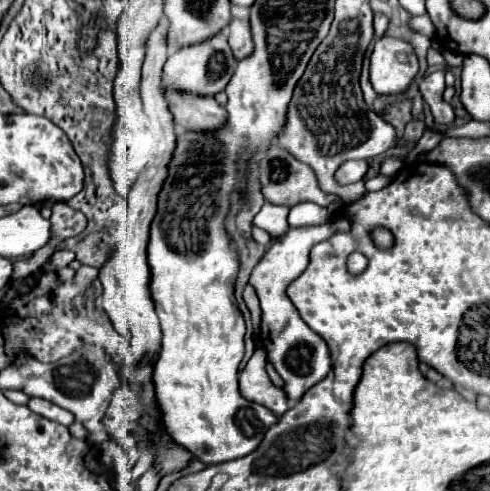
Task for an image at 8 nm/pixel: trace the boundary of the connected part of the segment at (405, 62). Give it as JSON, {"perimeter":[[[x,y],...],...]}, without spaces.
{"perimeter":[[[392,37],[376,41],[370,57],[370,83],[378,95],[408,91],[416,75],[418,59],[406,41]]]}

